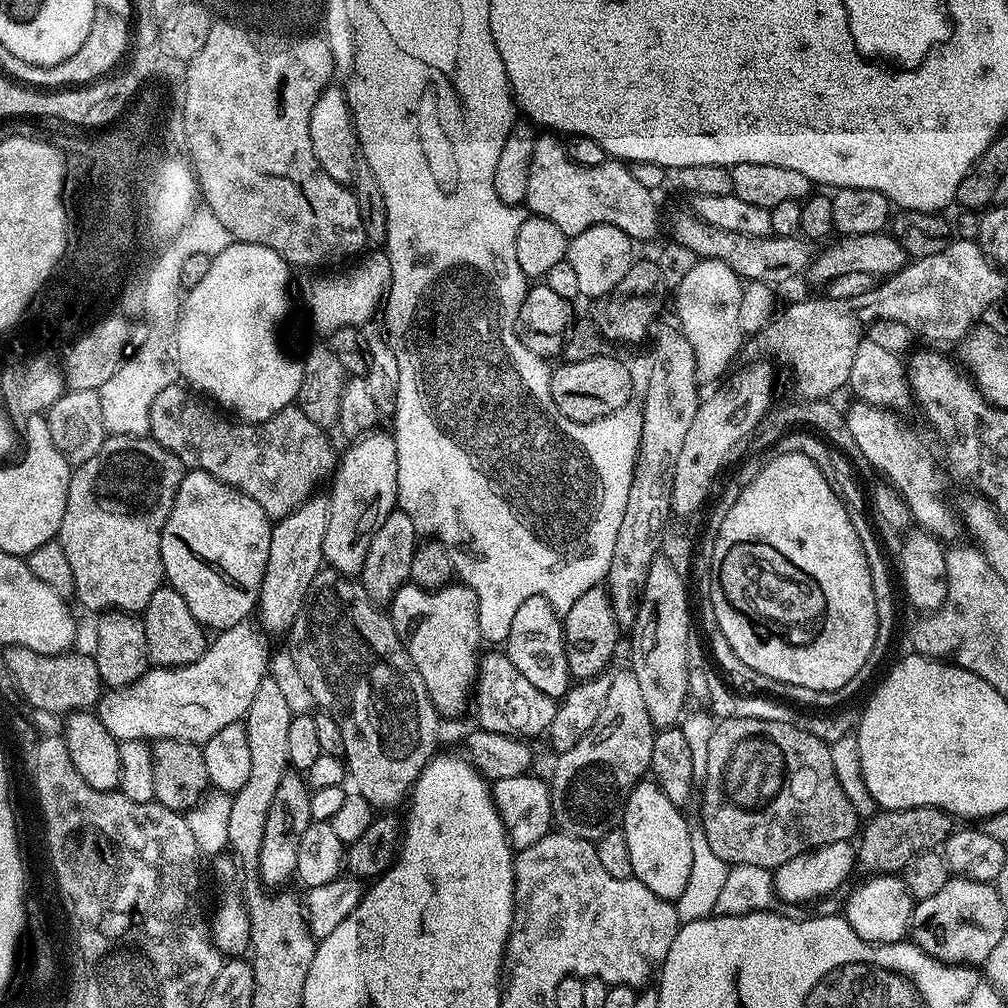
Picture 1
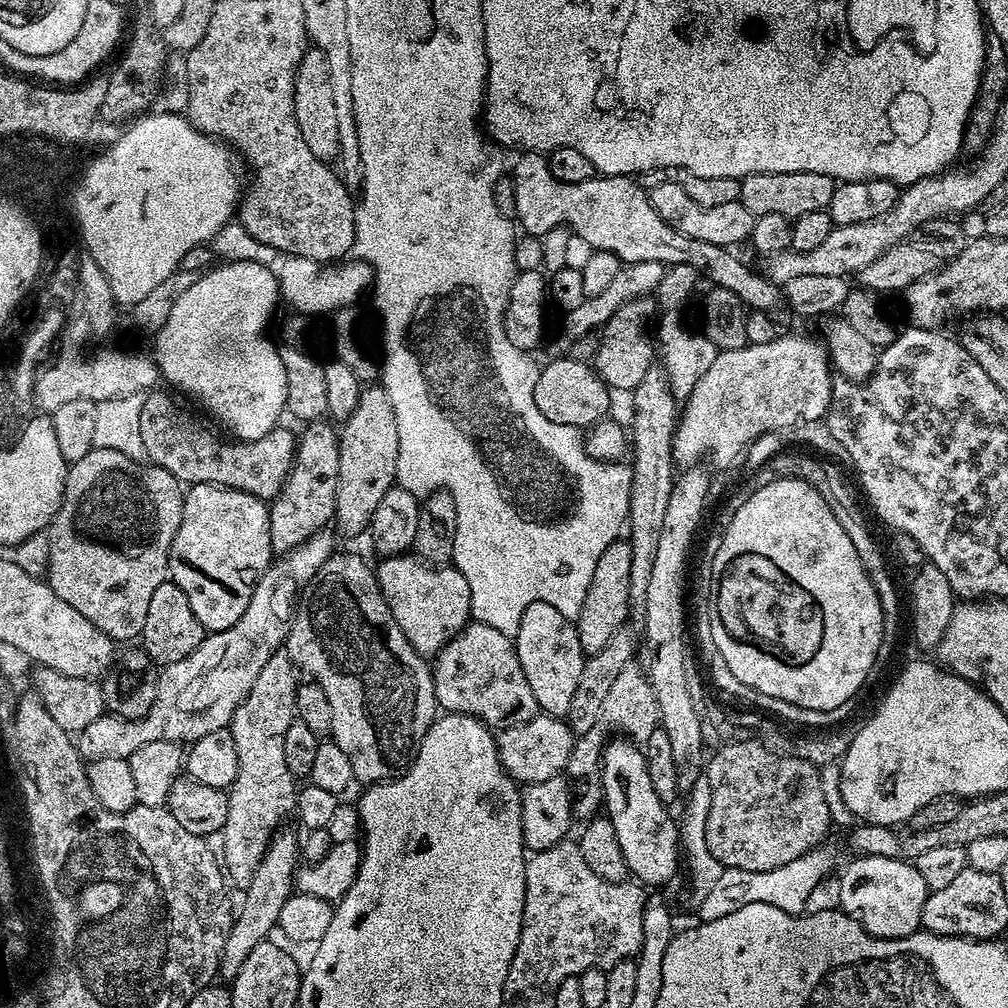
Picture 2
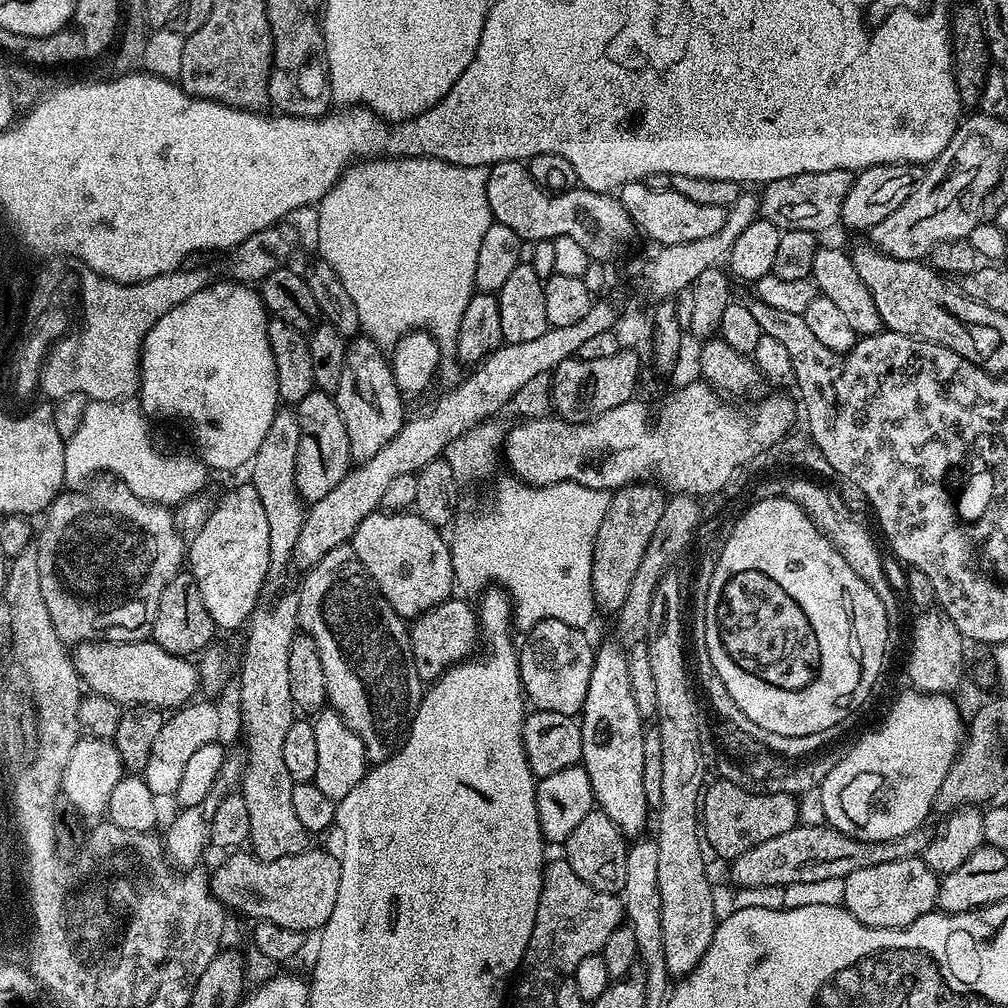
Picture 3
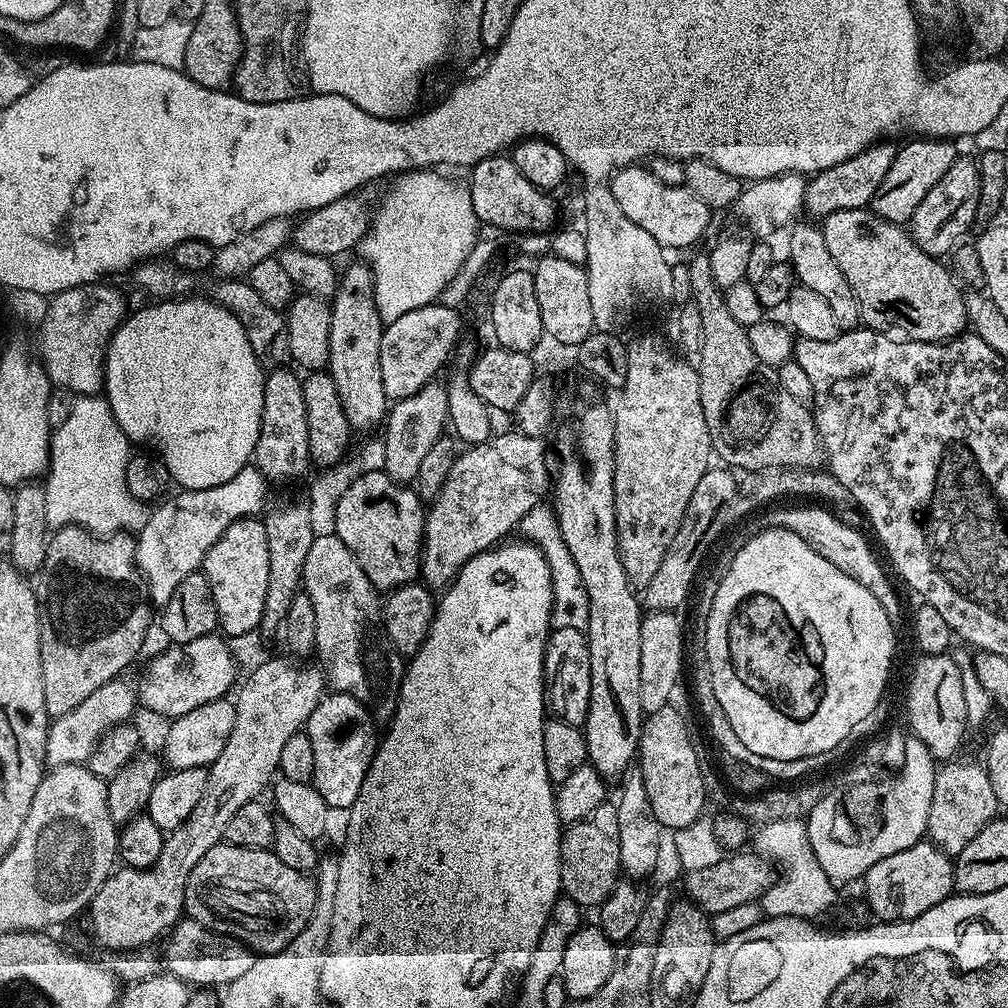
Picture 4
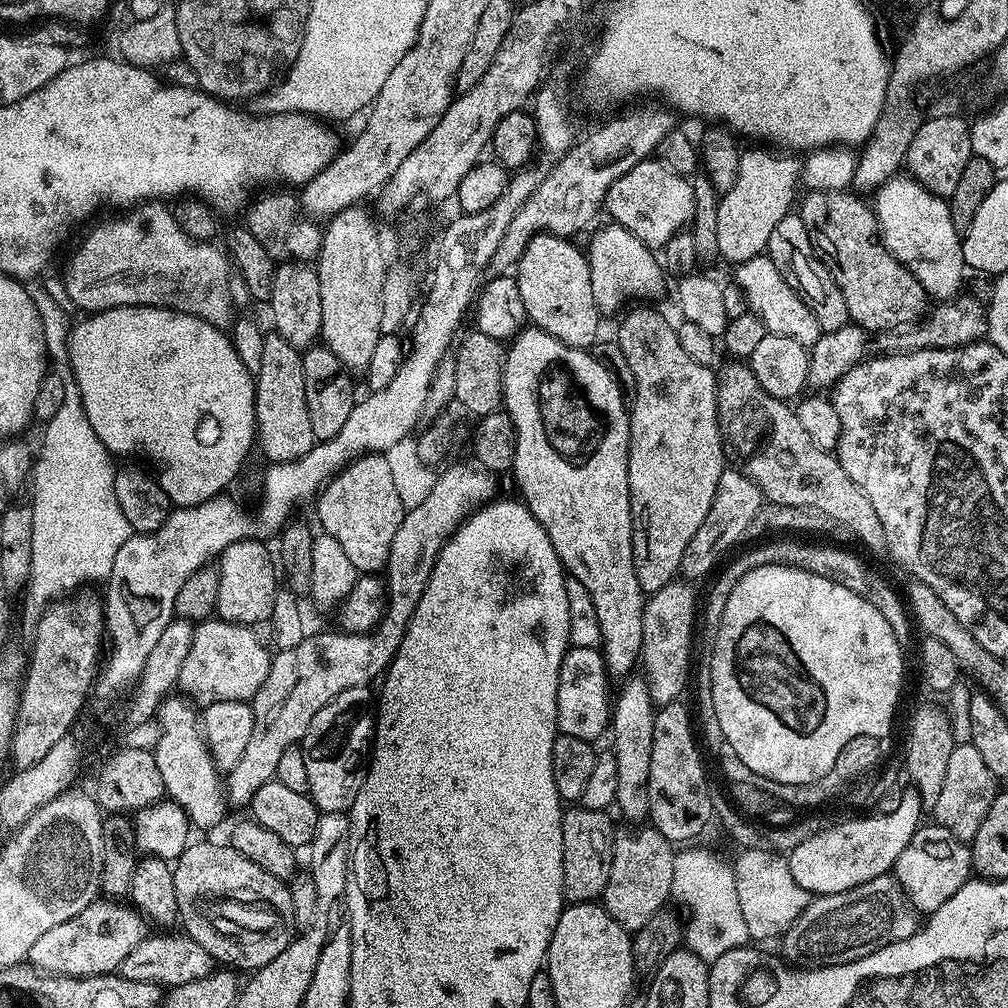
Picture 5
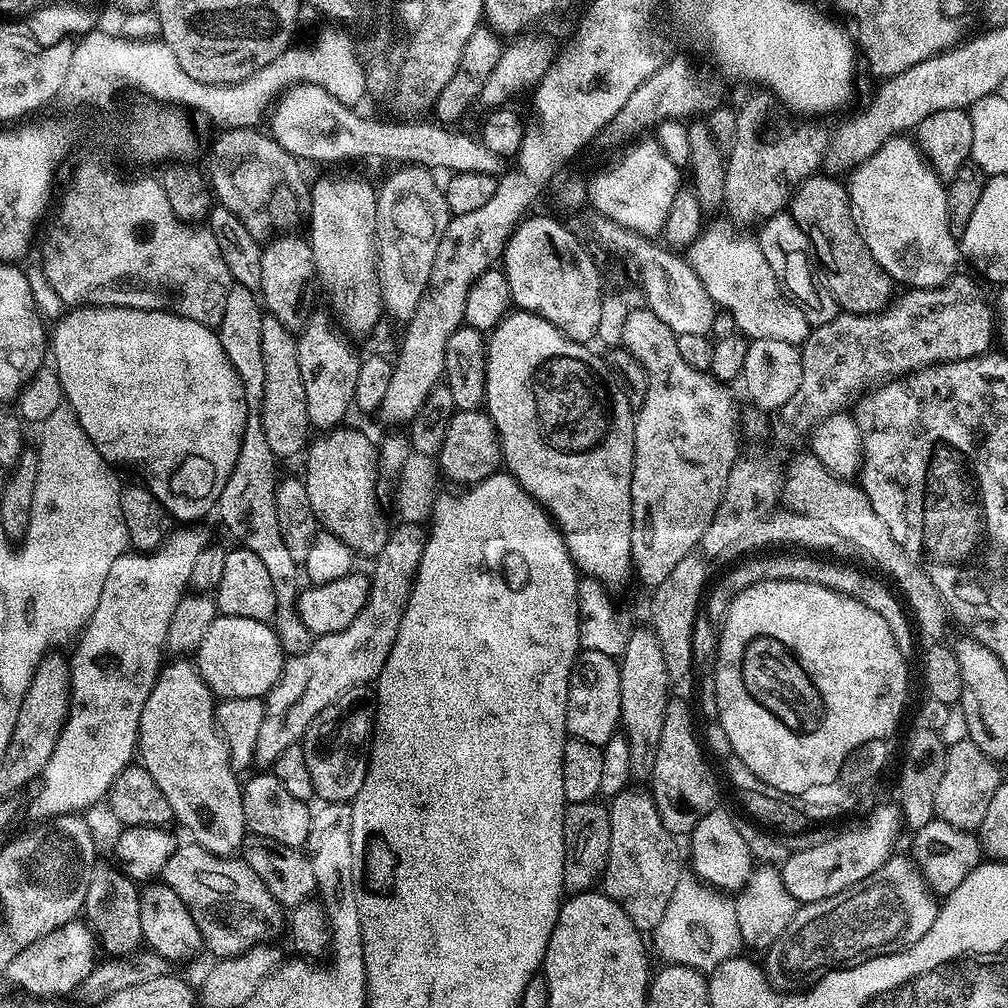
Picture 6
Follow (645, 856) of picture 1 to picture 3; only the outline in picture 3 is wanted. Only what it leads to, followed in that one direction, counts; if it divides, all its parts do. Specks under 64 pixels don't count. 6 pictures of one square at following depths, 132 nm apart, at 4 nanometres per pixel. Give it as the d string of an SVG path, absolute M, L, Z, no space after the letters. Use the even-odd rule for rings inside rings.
M604 644L601 648L599 645L595 649L596 664L590 674L584 711L578 720L582 734L580 758L586 774L590 774L590 786L599 811L605 812L625 837L636 838L650 824L650 805L642 778L646 725L634 702L634 690L630 688L628 652L616 644Z

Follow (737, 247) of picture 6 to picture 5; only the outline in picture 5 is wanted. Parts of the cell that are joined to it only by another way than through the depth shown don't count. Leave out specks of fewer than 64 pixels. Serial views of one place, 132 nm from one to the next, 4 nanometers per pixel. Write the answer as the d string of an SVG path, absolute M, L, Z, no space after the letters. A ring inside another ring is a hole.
M761 254L746 261L745 264L739 265L735 272L735 283L743 289L751 311L762 318L771 335L794 338L794 342L807 349L811 349L812 345L818 342L822 334L818 326L818 318L814 318L814 314L808 309L800 293L789 284L784 273L778 270L778 266L774 266L768 255Z

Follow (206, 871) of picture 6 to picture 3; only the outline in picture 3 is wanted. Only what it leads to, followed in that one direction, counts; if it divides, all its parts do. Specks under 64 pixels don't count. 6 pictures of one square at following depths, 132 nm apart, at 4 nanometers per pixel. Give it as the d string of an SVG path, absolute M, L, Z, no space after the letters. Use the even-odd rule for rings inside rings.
M248 850L233 851L225 855L228 857L216 869L211 869L212 892L225 909L245 912L252 922L273 923L301 934L315 933L323 928L330 914L334 914L340 862L328 852L312 851L296 850L275 858L261 858Z

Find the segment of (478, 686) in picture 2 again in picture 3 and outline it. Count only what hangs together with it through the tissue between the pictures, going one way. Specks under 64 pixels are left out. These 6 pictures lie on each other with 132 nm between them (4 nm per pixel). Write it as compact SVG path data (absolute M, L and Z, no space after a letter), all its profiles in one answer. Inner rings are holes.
M449 598L441 604L435 604L430 610L415 617L408 629L410 650L414 658L414 670L418 670L421 682L438 679L447 668L469 659L477 651L478 644L478 612L464 600Z

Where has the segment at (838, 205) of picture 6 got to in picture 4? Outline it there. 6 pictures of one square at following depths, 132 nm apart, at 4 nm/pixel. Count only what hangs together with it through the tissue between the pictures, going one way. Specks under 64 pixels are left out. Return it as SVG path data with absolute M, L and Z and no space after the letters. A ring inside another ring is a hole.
M855 208L823 217L822 227L826 246L850 282L867 327L895 340L931 344L955 340L968 328L961 285L937 257L923 252L901 225L883 220L868 208Z

